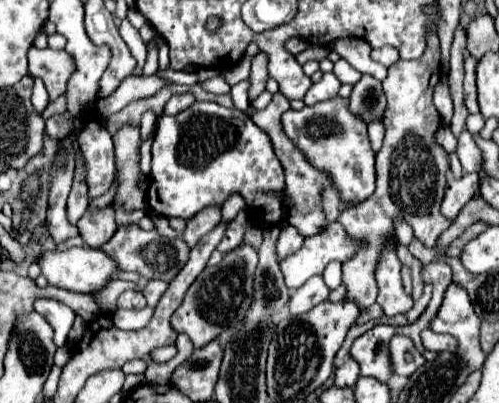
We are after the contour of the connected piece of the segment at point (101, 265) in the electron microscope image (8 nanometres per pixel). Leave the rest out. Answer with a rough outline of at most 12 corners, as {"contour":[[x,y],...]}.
{"contour":[[102,249],[46,251],[48,285],[96,293],[118,273]]}

